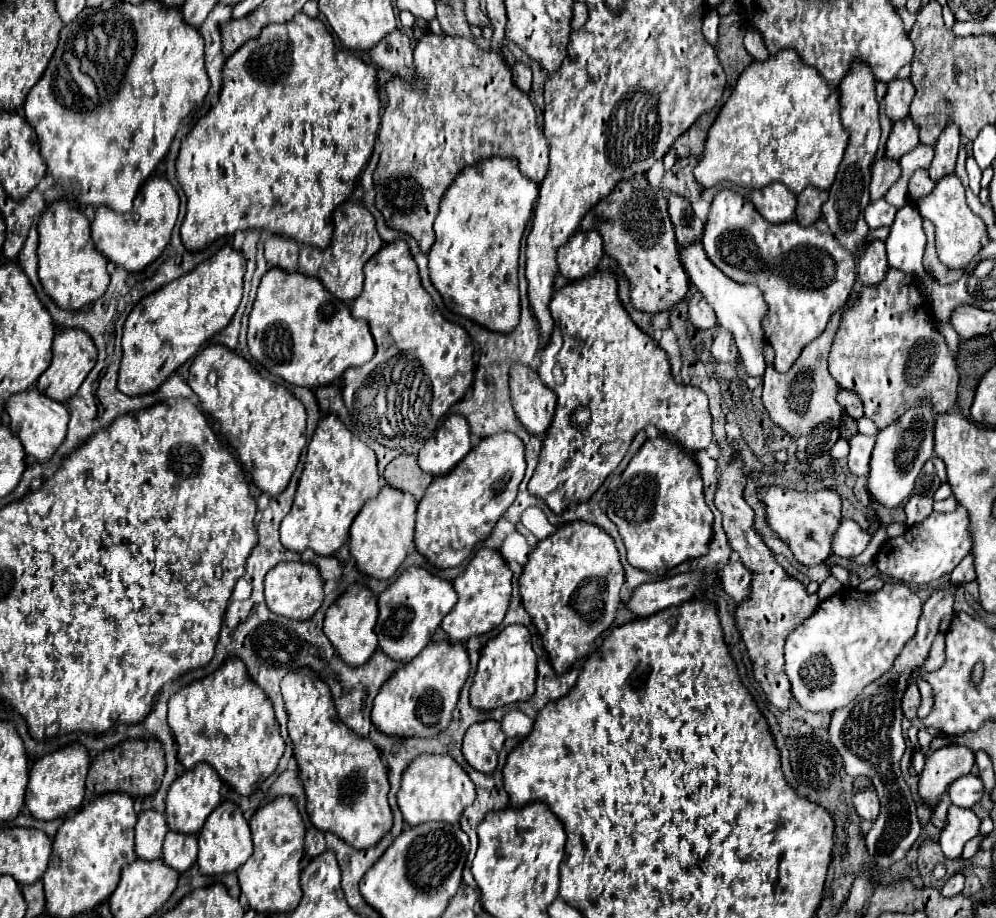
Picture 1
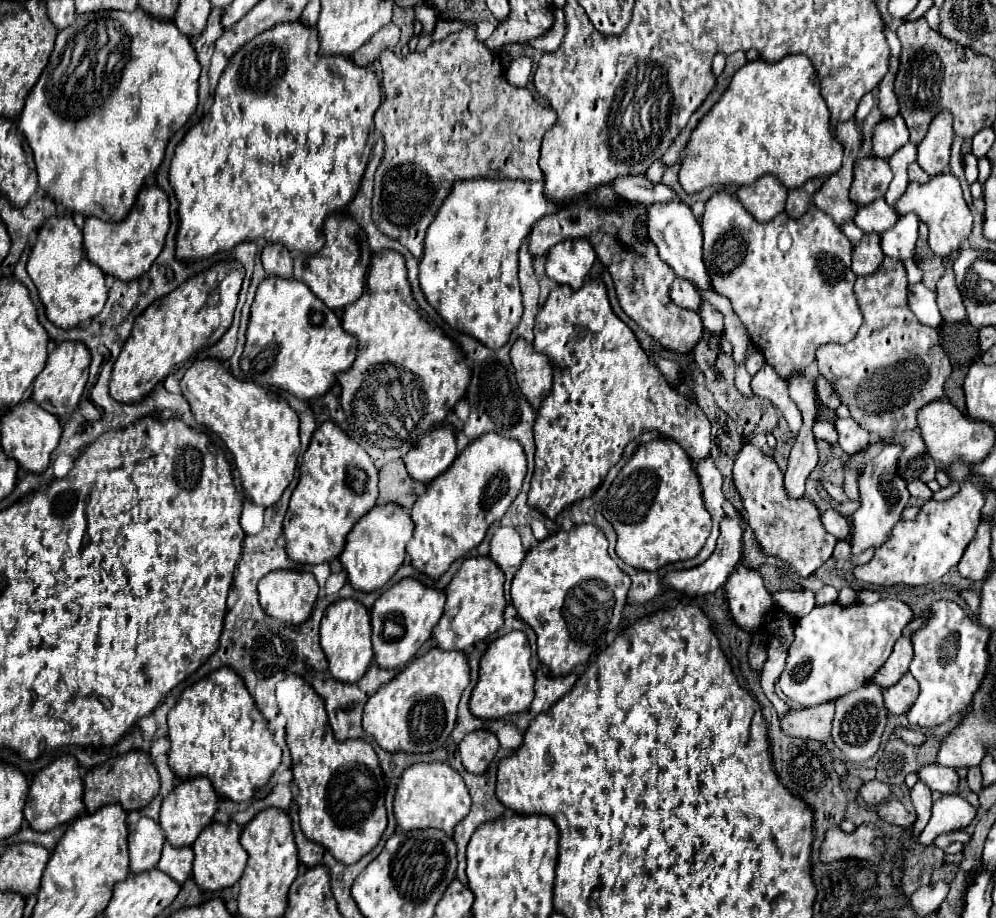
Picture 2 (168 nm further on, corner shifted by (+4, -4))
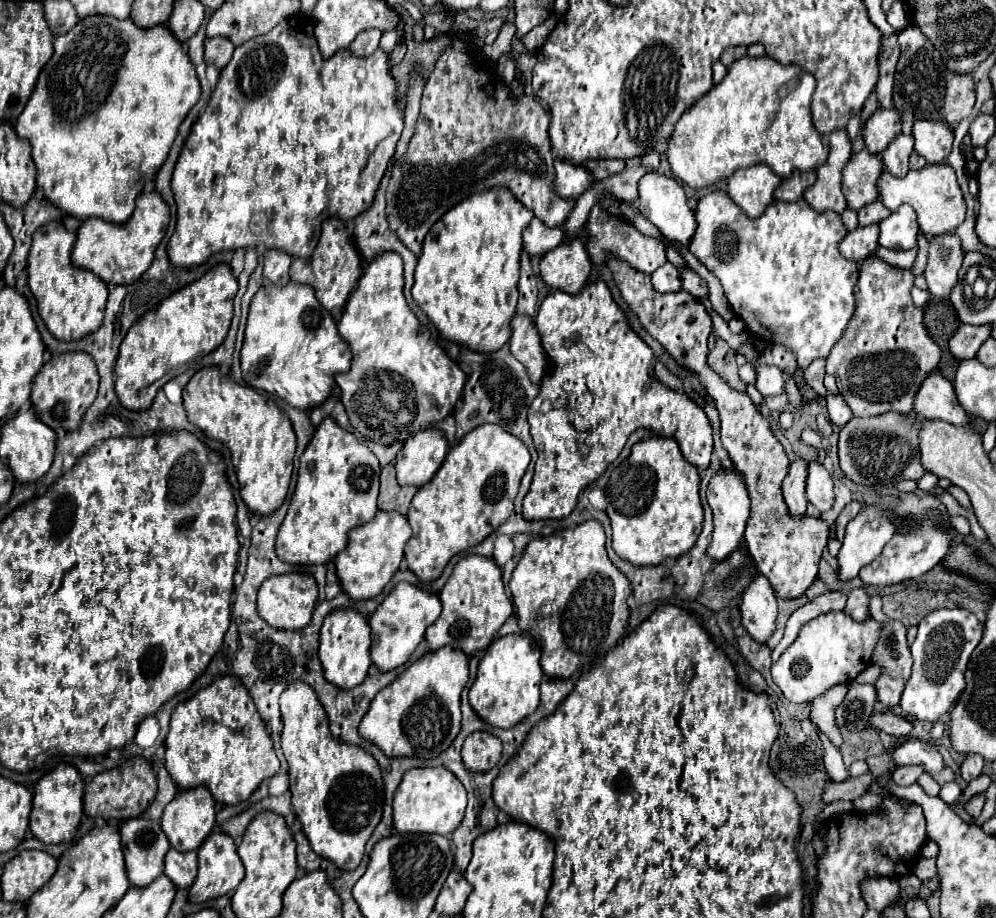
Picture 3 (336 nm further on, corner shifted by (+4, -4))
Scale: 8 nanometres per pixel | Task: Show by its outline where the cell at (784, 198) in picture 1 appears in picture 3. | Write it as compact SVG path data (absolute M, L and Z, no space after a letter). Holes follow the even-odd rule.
M767 164L739 168L727 178L727 194L749 218L755 218L763 214L767 204L771 204L779 180L781 178L775 176Z

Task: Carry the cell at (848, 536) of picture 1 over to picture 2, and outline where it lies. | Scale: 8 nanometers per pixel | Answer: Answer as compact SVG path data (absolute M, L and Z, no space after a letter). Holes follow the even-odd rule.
M827 510L827 512L823 512L821 520L823 520L825 530L827 530L829 534L833 534L837 540L849 540L849 538L851 538L851 528L849 528L847 520L845 520L839 512Z

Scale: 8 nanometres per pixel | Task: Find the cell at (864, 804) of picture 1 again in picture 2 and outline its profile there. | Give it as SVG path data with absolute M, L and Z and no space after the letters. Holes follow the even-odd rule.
M879 780L865 782L865 784L859 788L859 800L861 800L867 808L879 806L887 796L889 796L889 784L879 782Z

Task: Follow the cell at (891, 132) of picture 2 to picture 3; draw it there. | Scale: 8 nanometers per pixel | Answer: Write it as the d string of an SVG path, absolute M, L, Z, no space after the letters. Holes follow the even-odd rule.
M879 108L865 122L863 140L871 154L881 154L899 132L899 112L895 108Z

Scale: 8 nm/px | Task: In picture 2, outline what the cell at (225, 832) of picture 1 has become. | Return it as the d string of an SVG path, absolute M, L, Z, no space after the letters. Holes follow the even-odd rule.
M213 820L207 828L203 828L199 838L195 840L195 844L193 844L193 850L195 850L193 878L203 892L207 892L207 890L215 892L221 888L229 888L241 878L245 864L247 864L247 852L239 842L239 834L241 834L241 828L233 820L229 820L227 824Z

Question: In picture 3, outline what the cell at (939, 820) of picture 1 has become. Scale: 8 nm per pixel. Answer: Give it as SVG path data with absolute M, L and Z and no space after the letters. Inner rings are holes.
M865 773L858 778L849 778L845 782L829 782L823 790L823 802L833 802L833 800L855 800L859 798L861 792L867 792L871 780L874 779L873 774Z

